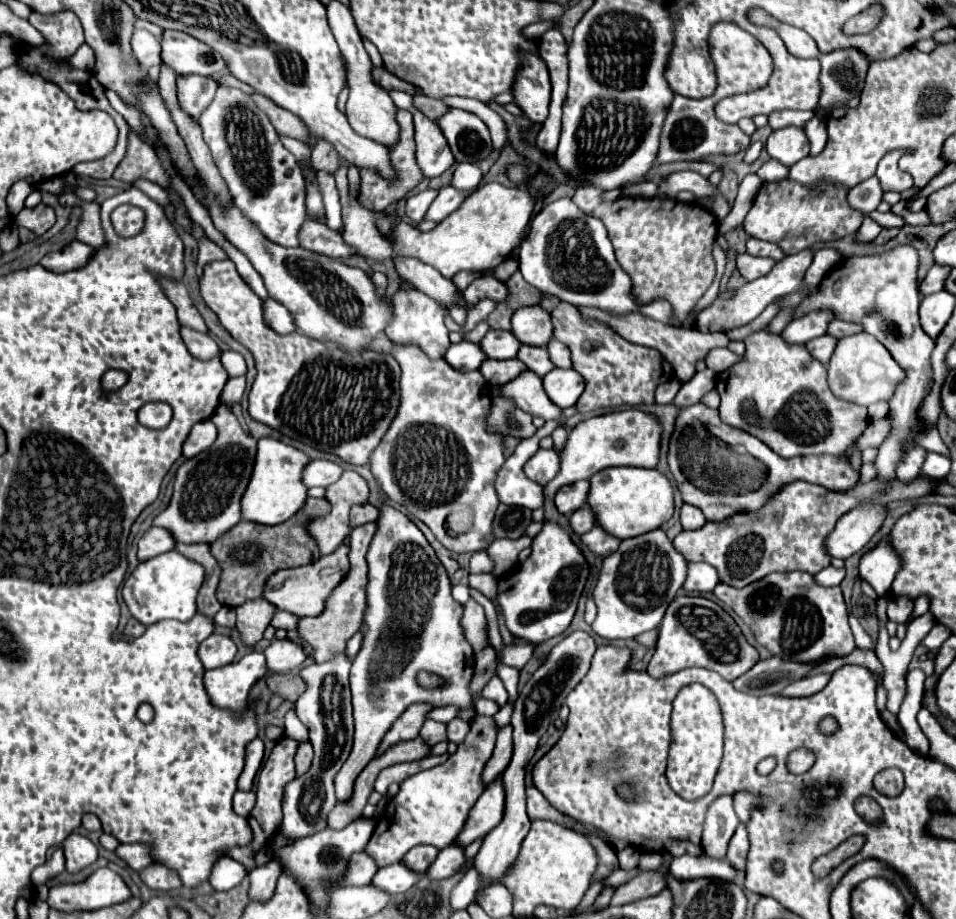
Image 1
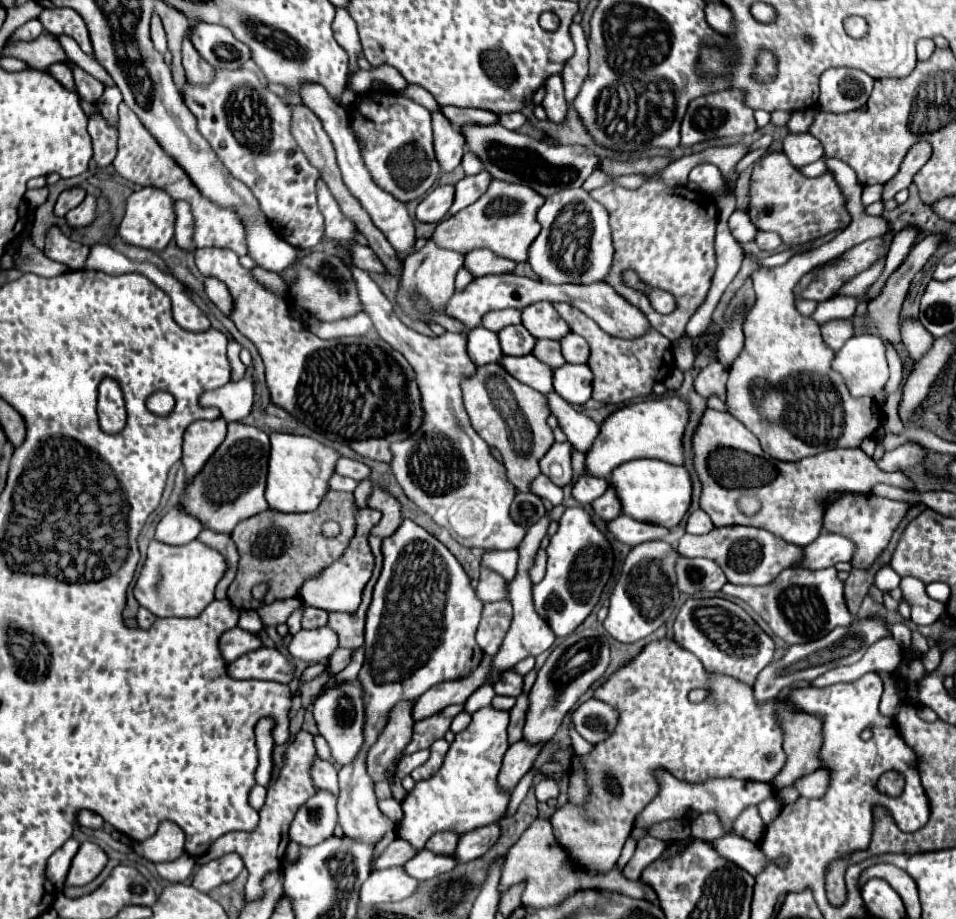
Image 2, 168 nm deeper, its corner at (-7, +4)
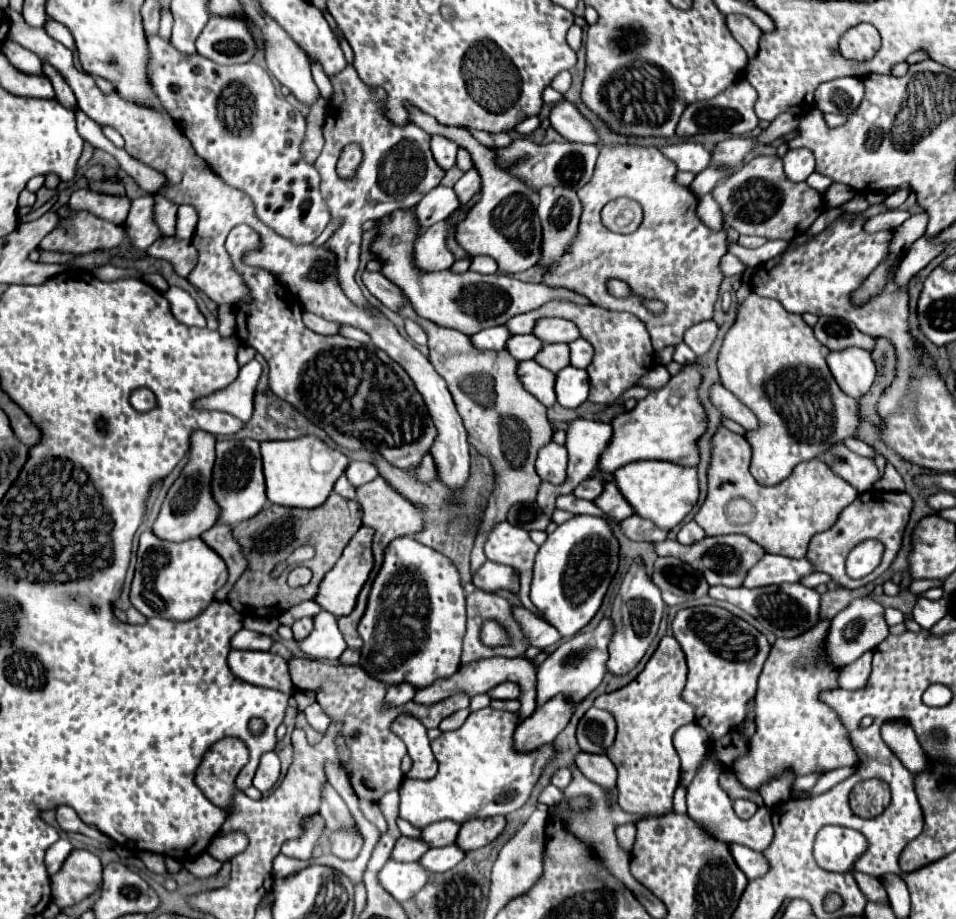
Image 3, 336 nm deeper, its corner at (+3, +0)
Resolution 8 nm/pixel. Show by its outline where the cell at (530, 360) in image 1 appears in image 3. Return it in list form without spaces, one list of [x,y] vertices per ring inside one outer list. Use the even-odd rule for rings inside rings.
[[[544,344],[534,360],[550,372],[558,372],[568,366],[568,344]]]

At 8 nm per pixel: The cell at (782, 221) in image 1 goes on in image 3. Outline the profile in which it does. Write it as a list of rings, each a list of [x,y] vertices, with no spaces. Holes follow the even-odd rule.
[[[758,156],[746,162],[712,190],[714,200],[724,212],[724,224],[738,234],[764,236],[768,240],[794,240],[804,234],[824,208],[822,194],[812,190],[806,182],[790,182],[782,170],[778,156]]]

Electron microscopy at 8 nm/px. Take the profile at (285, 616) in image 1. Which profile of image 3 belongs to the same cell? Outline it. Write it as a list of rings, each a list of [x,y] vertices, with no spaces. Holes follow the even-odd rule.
[[[306,616],[298,622],[294,622],[292,626],[292,632],[294,632],[294,640],[300,640],[300,638],[306,638],[310,632],[314,630],[314,618],[312,616]]]

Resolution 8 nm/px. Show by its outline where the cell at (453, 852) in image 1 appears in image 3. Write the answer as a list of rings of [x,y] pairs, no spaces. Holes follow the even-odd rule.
[[[476,818],[472,822],[464,822],[464,826],[460,826],[456,846],[466,854],[478,850],[480,846],[492,842],[502,832],[504,824],[504,818]]]

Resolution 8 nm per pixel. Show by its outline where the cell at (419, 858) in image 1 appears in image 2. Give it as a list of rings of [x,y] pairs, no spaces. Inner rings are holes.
[[[434,834],[434,838],[430,838],[426,842],[426,848],[436,854],[454,854],[458,838],[460,836],[456,836],[456,834]]]

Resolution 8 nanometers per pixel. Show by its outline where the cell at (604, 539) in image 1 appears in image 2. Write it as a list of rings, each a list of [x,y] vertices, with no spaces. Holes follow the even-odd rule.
[[[620,514],[618,518],[614,518],[608,524],[608,528],[618,540],[622,540],[624,544],[630,544],[630,546],[648,542],[648,540],[660,540],[660,538],[664,538],[668,534],[668,530],[662,528],[662,526],[638,522],[634,518],[626,516],[626,514]]]

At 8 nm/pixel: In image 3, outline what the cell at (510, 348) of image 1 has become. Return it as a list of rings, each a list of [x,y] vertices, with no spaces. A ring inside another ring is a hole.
[[[526,334],[526,336],[510,336],[508,342],[506,342],[506,350],[516,360],[530,360],[530,358],[536,356],[536,352],[540,348],[542,348],[542,342],[536,336],[532,336],[532,334]]]

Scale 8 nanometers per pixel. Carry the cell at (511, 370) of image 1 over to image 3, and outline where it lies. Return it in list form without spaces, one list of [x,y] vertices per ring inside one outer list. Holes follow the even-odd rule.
[[[524,360],[518,364],[518,380],[522,382],[524,390],[540,398],[540,402],[546,408],[552,408],[556,404],[556,392],[554,392],[556,376],[550,370],[542,368],[534,360]]]

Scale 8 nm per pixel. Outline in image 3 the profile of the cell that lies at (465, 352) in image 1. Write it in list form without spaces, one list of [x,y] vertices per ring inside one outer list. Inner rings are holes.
[[[496,326],[496,328],[484,328],[478,334],[472,334],[470,342],[476,350],[504,350],[508,338],[510,338],[508,330],[504,330],[504,326]]]

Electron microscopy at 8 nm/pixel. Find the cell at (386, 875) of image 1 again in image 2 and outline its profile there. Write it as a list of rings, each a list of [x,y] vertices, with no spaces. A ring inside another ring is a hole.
[[[420,850],[410,862],[404,864],[404,870],[416,880],[430,880],[438,874],[450,872],[456,866],[454,854],[434,854],[430,850]]]

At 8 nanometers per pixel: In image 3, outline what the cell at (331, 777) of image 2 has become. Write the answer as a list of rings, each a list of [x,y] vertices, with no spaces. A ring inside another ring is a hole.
[[[324,784],[324,788],[322,788],[320,816],[324,818],[326,828],[330,828],[330,830],[354,828],[354,820],[352,820],[348,806],[344,804],[344,800],[338,796],[338,792],[330,784]]]

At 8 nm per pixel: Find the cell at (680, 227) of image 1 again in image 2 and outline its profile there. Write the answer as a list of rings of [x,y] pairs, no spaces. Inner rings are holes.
[[[634,158],[634,160],[602,160],[600,170],[610,178],[642,174],[646,182],[638,190],[626,190],[618,184],[604,184],[590,192],[594,200],[598,200],[610,214],[612,242],[614,242],[614,262],[610,274],[604,278],[622,298],[626,298],[632,306],[642,310],[650,320],[652,328],[656,328],[668,340],[678,340],[684,334],[684,326],[690,316],[700,308],[710,290],[710,282],[716,270],[714,256],[714,232],[718,222],[718,208],[714,198],[702,194],[700,190],[692,190],[688,186],[666,186],[658,176],[672,158]],[[632,268],[638,276],[660,290],[674,294],[678,308],[670,316],[662,316],[652,310],[648,298],[642,292],[626,288],[622,284],[622,272]]]

